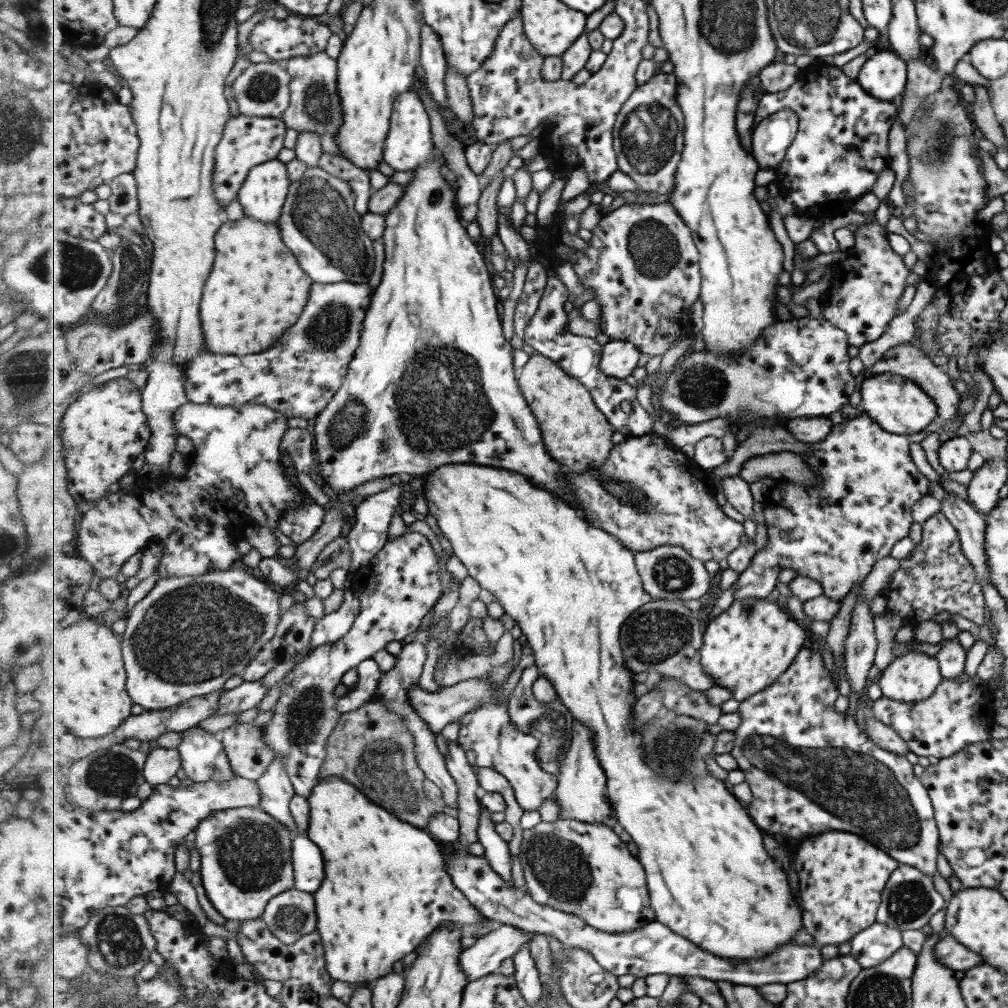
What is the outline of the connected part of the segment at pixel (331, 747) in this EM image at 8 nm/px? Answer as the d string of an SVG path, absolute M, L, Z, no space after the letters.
M380 698L372 700L372 702L365 704L358 710L344 713L337 729L329 738L327 744L328 758L324 762L320 777L340 776L345 778L360 790L364 790L364 794L368 794L368 798L372 798L372 802L376 802L378 806L384 806L386 810L390 810L398 818L411 822L416 827L429 827L434 816L438 816L438 814L452 815L454 809L450 809L448 803L444 800L432 801L428 797L425 789L427 774L421 767L416 752L417 738L403 718L404 716L401 714L391 711L389 706Z

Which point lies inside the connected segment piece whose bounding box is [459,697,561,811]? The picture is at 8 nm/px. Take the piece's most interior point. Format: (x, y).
(492, 739)

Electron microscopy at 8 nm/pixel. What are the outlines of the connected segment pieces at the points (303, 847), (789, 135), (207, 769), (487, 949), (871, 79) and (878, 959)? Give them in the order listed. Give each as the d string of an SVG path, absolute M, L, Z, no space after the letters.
M299 833L293 841L296 888L315 894L327 878L327 860L323 850L307 833Z
M791 108L772 114L755 129L755 157L761 168L778 170L798 136L800 115Z
M194 727L178 733L172 742L181 752L187 776L194 782L224 782L242 777L233 769L221 734Z
M503 925L480 937L474 946L464 950L461 958L464 970L469 974L471 982L498 973L506 960L515 958L522 951L522 947L526 943L532 943L534 939L536 933L528 933L527 930L512 925Z
M892 50L878 51L862 65L857 80L874 98L892 101L907 88L907 63Z
M875 922L853 937L850 945L851 955L859 961L860 966L864 969L872 968L882 964L903 947L902 932L887 924Z

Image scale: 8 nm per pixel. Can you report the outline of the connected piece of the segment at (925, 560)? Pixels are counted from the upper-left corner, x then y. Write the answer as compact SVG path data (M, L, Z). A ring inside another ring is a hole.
M941 511L924 522L923 528L920 544L916 544L910 556L900 560L900 569L880 591L882 598L886 598L886 613L914 618L920 623L947 610L984 626L988 619L984 617L983 586L976 582L975 570L962 554L956 529Z

